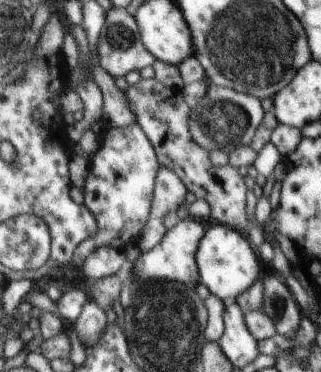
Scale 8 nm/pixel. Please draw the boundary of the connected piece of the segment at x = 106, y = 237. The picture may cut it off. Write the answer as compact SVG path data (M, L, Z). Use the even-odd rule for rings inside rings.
M138 123L120 128L105 128L100 133L98 152L88 158L88 176L83 195L86 208L96 218L98 230L76 246L72 263L79 269L96 249L112 246L123 251L136 242L148 222L154 198L155 178L160 168L156 152Z

